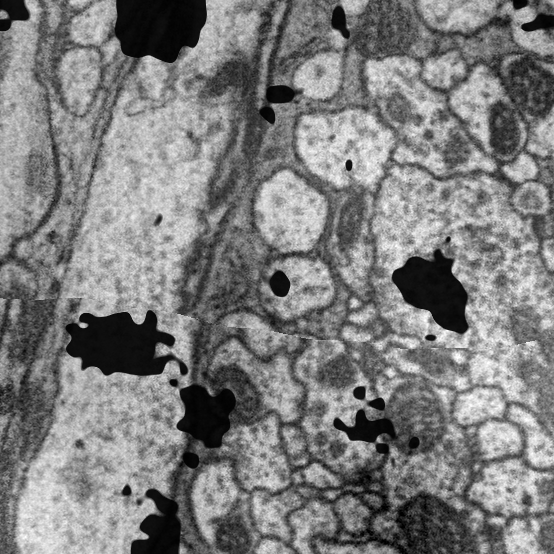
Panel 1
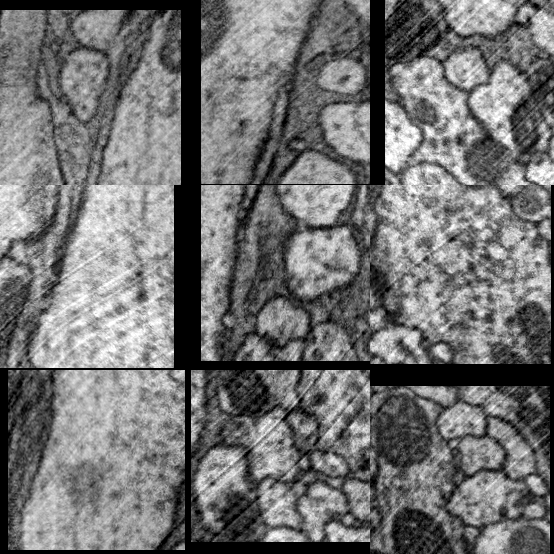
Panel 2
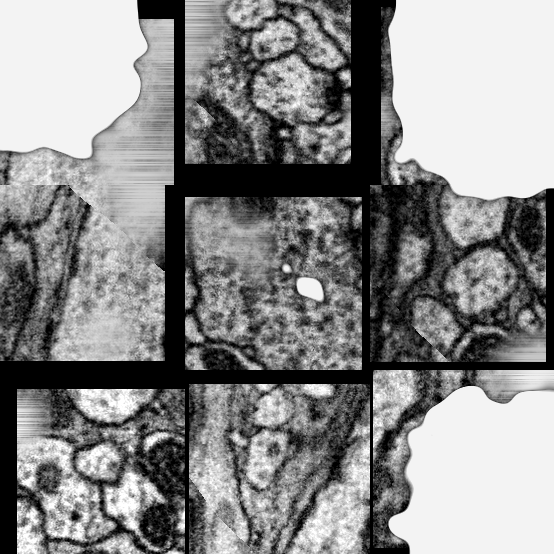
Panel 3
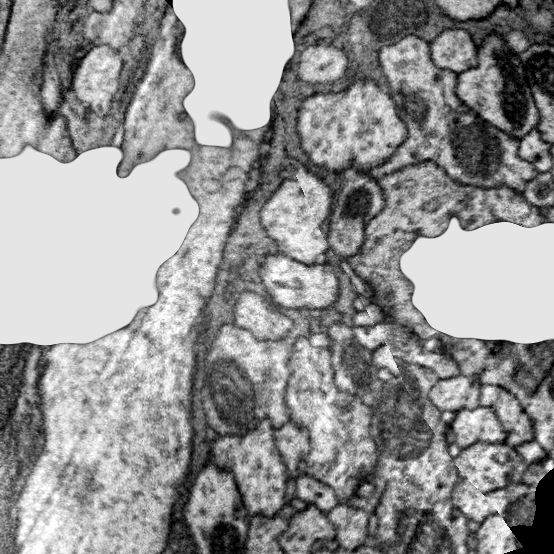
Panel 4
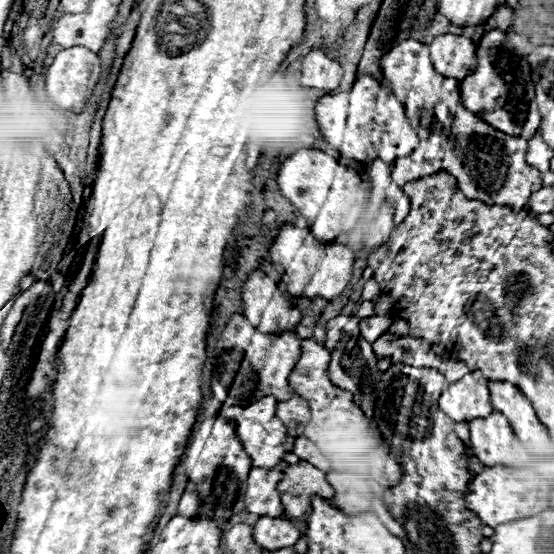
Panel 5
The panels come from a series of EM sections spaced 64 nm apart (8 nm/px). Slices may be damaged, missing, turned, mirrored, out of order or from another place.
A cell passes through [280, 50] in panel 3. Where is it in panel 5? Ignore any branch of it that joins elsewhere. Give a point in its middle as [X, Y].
[498, 442]

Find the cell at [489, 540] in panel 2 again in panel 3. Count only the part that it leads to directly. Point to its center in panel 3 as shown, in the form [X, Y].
[322, 141]

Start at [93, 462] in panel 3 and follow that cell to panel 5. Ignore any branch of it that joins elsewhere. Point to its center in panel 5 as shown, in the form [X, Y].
[454, 56]

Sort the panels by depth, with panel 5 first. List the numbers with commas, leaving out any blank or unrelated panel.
5, 4, 2, 1, 3

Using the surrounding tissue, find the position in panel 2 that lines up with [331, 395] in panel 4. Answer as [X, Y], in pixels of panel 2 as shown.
[338, 377]

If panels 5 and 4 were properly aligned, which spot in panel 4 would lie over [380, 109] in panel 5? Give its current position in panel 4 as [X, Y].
[369, 102]

